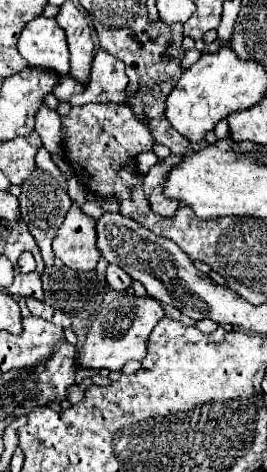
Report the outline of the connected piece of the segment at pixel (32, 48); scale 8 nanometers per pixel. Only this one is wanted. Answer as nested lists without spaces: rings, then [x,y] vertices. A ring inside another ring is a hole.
[[[38,16],[28,22],[18,38],[18,50],[30,66],[54,68],[60,74],[68,74],[68,44],[64,30],[54,18]]]

